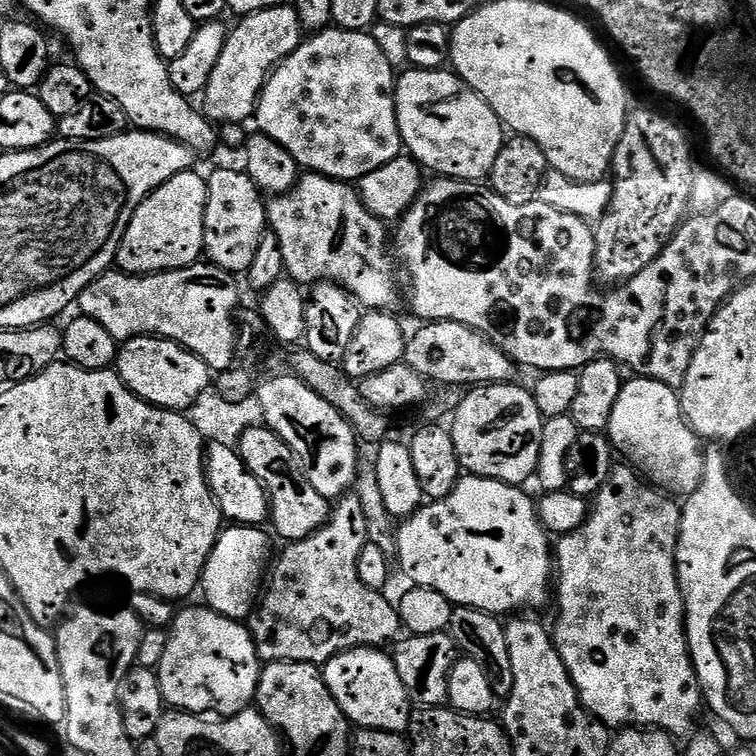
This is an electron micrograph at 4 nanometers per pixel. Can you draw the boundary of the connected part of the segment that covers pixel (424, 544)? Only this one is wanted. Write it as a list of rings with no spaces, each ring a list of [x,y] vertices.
[[[464,474],[461,475],[459,482],[454,486],[454,490],[450,494],[446,494],[446,498],[425,503],[414,515],[407,517],[401,523],[404,525],[401,528],[399,525],[396,532],[396,560],[398,565],[400,564],[401,570],[404,571],[405,578],[409,580],[407,583],[417,588],[438,590],[438,594],[445,596],[453,606],[477,608],[483,612],[491,612],[497,618],[503,617],[503,612],[512,614],[517,610],[536,610],[532,608],[542,607],[547,600],[549,603],[550,577],[554,572],[554,548],[550,543],[550,533],[540,524],[537,501],[531,500],[524,491],[523,487],[514,484],[503,484],[497,480],[487,480],[485,476]]]

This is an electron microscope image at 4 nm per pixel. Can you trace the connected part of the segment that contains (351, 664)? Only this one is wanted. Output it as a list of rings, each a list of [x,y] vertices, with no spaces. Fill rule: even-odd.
[[[352,648],[348,652],[339,652],[334,658],[327,660],[322,665],[324,681],[342,714],[348,720],[349,725],[357,729],[373,728],[383,732],[399,732],[401,734],[409,731],[412,722],[414,705],[408,699],[406,686],[402,686],[402,678],[398,678],[396,661],[387,651],[379,648]]]

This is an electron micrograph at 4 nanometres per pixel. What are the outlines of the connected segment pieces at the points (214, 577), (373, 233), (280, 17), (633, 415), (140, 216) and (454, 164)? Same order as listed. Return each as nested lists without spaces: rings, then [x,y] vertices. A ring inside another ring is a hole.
[[[228,526],[221,531],[214,550],[206,562],[202,577],[203,603],[207,607],[213,608],[226,618],[241,622],[247,621],[252,615],[261,595],[270,561],[274,556],[272,544],[268,541],[269,533],[264,531],[265,529],[260,526],[255,528]]]
[[[317,172],[301,175],[296,187],[283,196],[273,196],[267,201],[268,226],[271,235],[276,235],[278,255],[282,268],[291,279],[301,286],[321,282],[336,284],[355,298],[364,310],[392,310],[402,300],[402,292],[396,289],[396,272],[390,255],[390,232],[385,221],[379,220],[360,200],[359,191],[351,183],[331,180]]]
[[[288,2],[245,16],[239,23],[229,31],[222,46],[222,58],[218,58],[218,66],[214,66],[214,74],[210,74],[210,82],[203,90],[202,111],[209,121],[220,126],[244,124],[253,119],[268,77],[301,44],[306,32]]]
[[[644,377],[625,381],[620,387],[606,434],[613,449],[626,456],[653,487],[676,498],[687,498],[701,484],[704,476],[701,439],[683,417],[677,391],[665,383]]]
[[[189,170],[170,178],[158,186],[134,210],[130,226],[116,251],[115,267],[130,276],[150,276],[153,272],[173,272],[179,268],[189,268],[201,259],[204,251],[204,215],[206,214],[206,190],[208,181],[196,170]]]
[[[409,67],[401,71],[396,82],[396,117],[407,155],[415,160],[421,169],[428,171],[429,168],[430,171],[436,172],[432,174],[440,178],[487,181],[494,170],[494,161],[504,149],[506,129],[498,114],[494,114],[492,107],[451,70]]]

